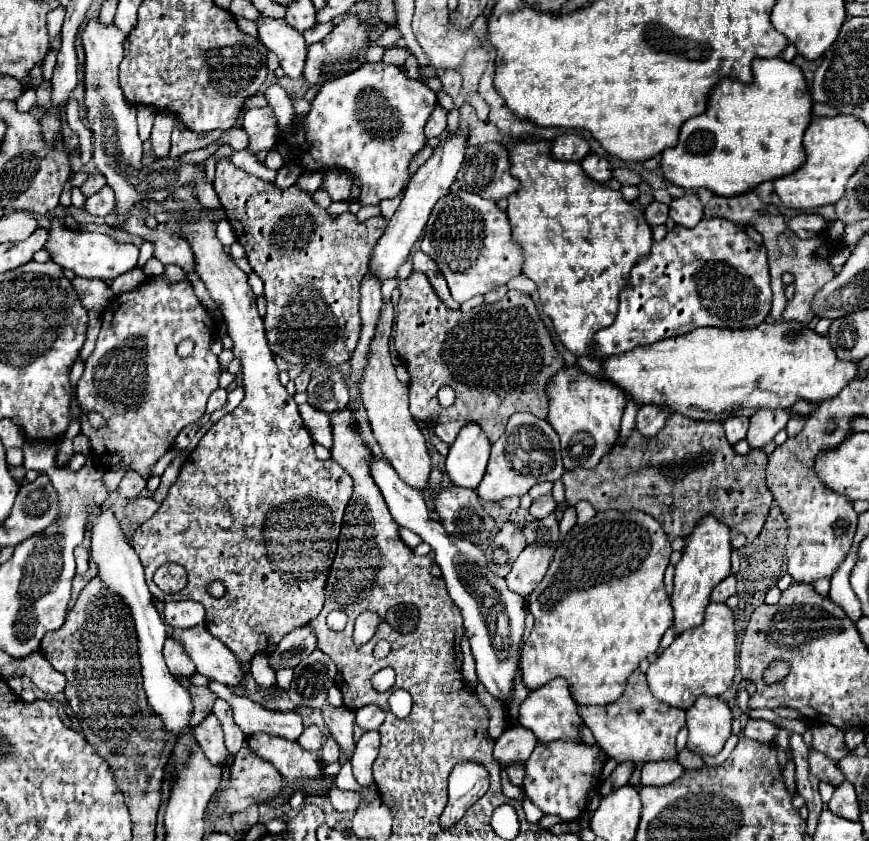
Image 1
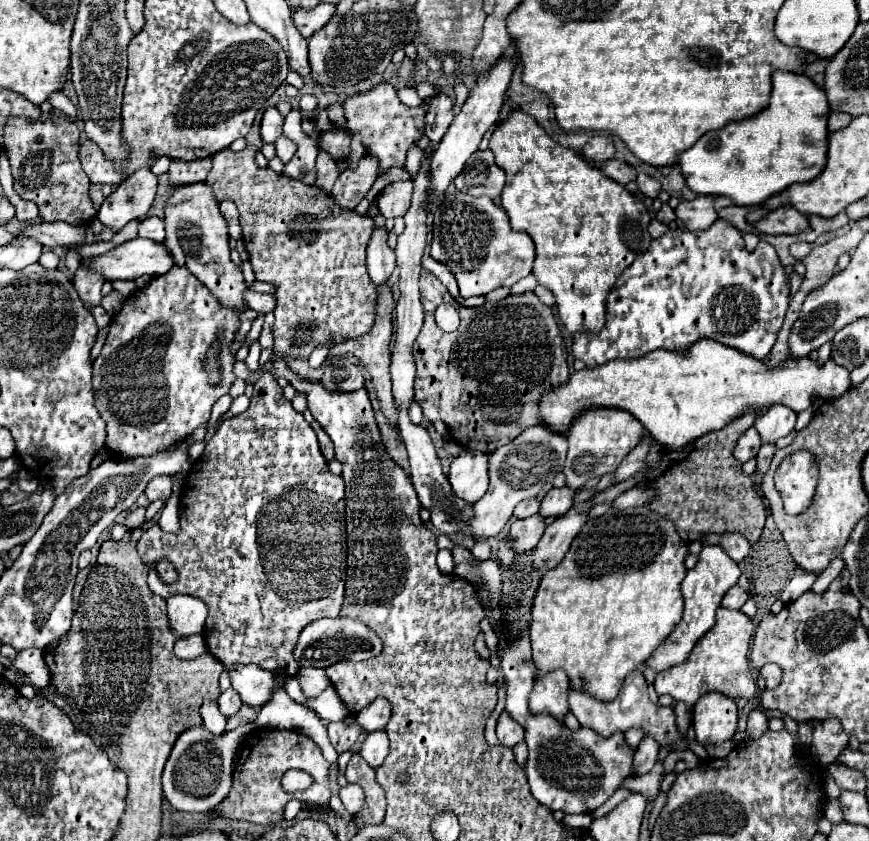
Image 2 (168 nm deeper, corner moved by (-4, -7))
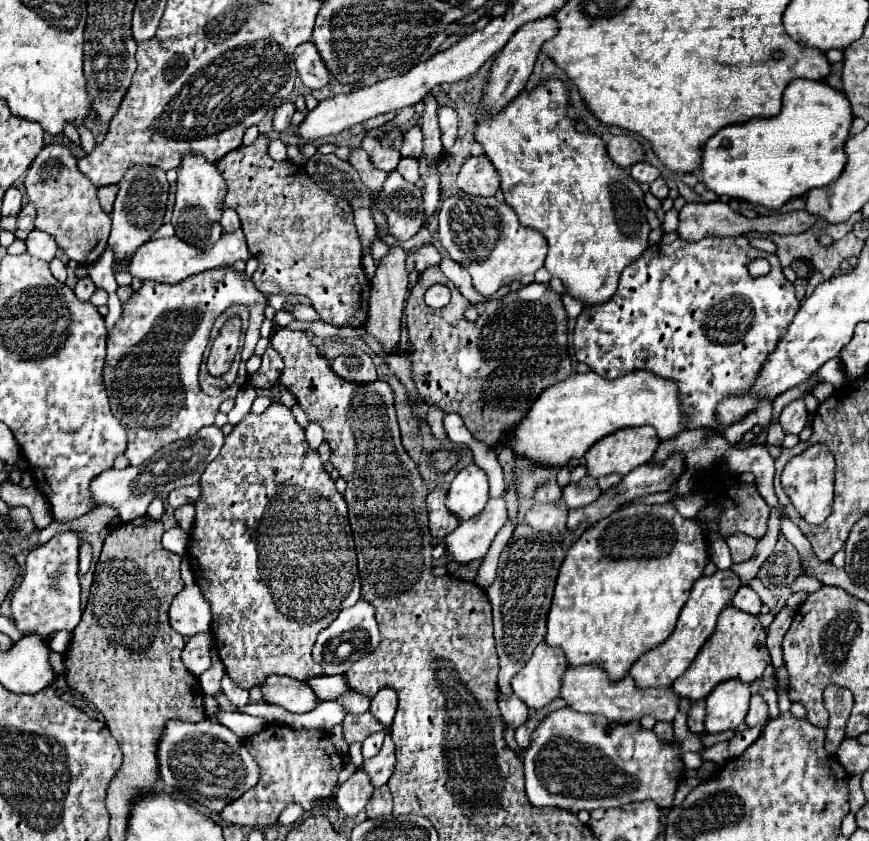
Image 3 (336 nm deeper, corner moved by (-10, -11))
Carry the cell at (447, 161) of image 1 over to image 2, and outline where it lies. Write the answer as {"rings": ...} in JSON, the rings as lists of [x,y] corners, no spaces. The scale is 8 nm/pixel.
{"rings":[[[501,56],[483,76],[479,76],[475,80],[475,86],[471,88],[469,98],[461,106],[459,114],[453,118],[449,130],[445,132],[443,140],[439,142],[439,146],[437,146],[437,150],[435,150],[433,158],[431,158],[431,202],[447,190],[447,186],[463,170],[463,164],[467,162],[467,158],[473,152],[479,150],[479,142],[481,142],[483,134],[491,126],[495,126],[495,122],[499,120],[499,112],[503,108],[505,92],[509,88],[513,70],[515,70],[515,56]]]}

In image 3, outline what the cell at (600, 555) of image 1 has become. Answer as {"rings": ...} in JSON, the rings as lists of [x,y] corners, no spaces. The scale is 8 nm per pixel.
{"rings":[[[639,504],[621,508],[585,530],[581,540],[567,550],[547,616],[545,642],[553,648],[561,648],[569,666],[595,664],[607,672],[611,682],[621,680],[627,676],[631,664],[671,636],[691,586],[703,574],[707,562],[709,550],[705,530],[697,526],[695,520],[679,516],[673,506]]]}

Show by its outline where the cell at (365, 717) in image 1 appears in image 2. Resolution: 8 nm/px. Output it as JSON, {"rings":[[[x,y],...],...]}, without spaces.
{"rings":[[[383,696],[375,698],[369,706],[365,706],[363,710],[359,710],[359,712],[355,714],[355,720],[363,726],[365,732],[383,730],[389,718],[391,718],[391,704],[389,704],[389,700],[383,698]]]}

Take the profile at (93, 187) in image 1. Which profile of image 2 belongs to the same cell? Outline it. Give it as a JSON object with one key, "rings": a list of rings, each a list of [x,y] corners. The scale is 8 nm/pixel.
{"rings":[[[91,184],[91,200],[93,204],[99,208],[103,204],[103,200],[115,190],[115,186],[105,186],[105,184]]]}

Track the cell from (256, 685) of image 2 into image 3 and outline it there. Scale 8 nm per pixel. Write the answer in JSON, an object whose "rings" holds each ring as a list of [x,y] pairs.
{"rings":[[[271,674],[261,684],[263,700],[267,704],[283,706],[289,712],[309,712],[315,708],[315,694],[305,682],[297,682],[287,676]]]}

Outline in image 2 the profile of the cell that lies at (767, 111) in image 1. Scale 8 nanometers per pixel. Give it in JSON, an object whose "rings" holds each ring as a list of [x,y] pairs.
{"rings":[[[775,70],[769,108],[703,134],[679,156],[687,186],[695,194],[727,196],[739,206],[751,206],[765,202],[795,182],[815,180],[827,164],[829,112],[825,92],[807,76]]]}

